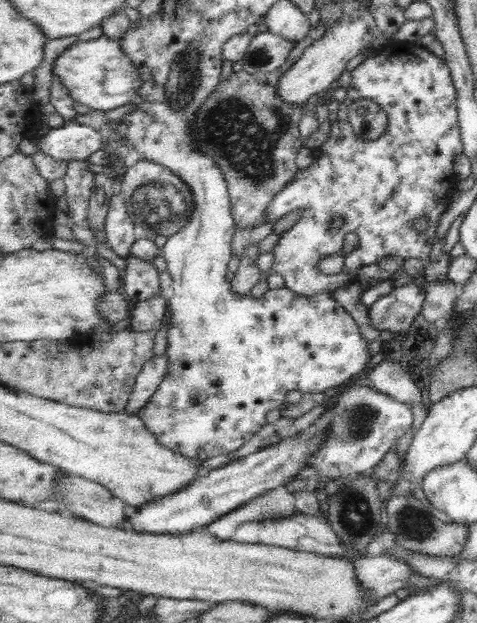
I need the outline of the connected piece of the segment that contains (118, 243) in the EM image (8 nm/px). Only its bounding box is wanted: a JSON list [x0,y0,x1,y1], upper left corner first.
[104,193,138,257]

